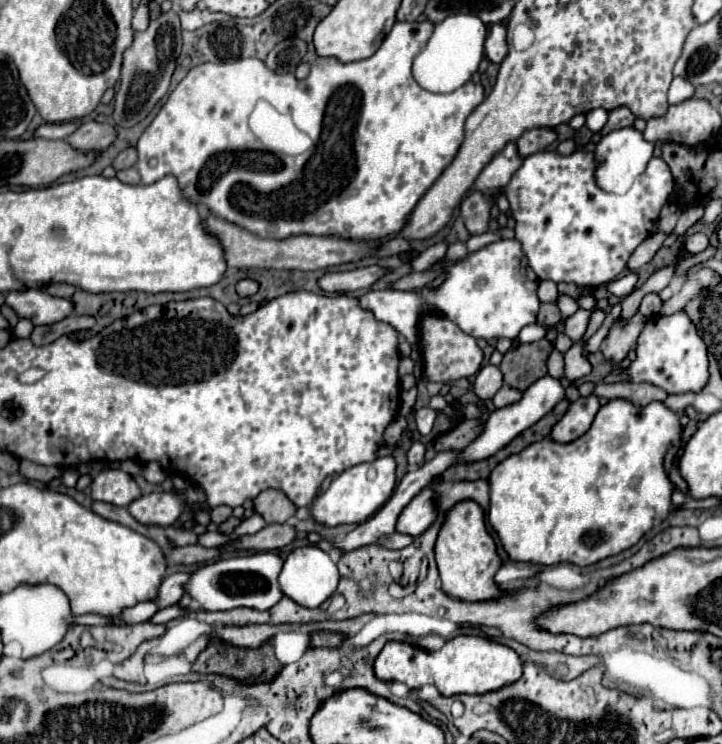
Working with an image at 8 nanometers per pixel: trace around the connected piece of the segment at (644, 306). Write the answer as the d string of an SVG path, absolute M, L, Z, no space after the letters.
M647 294L641 302L641 314L647 318L653 318L661 308L661 298L659 294Z

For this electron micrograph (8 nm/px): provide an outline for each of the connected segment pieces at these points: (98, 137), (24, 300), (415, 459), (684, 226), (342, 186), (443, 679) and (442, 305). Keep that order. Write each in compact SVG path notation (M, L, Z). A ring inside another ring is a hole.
M85 122L81 124L67 142L79 150L79 152L103 152L109 148L109 144L115 140L117 130L111 124L97 124L97 122Z
M25 290L25 292L9 292L5 296L5 304L11 306L19 318L31 320L35 326L53 324L61 318L73 314L75 304L67 298L49 296L43 290Z
M413 442L413 446L411 446L411 448L409 448L409 452L407 452L409 464L421 464L423 454L425 454L425 446L423 446L421 442Z
M691 206L691 208L685 208L683 214L679 216L679 220L677 220L677 224L675 224L675 228L673 228L671 234L683 236L683 234L685 234L685 232L687 232L701 216L703 216L703 206Z
M427 20L425 22L397 22L373 56L369 56L365 60L355 60L355 62L341 62L337 58L321 58L319 56L311 64L311 74L305 80L297 80L295 74L291 74L291 72L287 72L287 74L273 72L259 58L241 58L235 62L221 62L221 64L207 62L207 64L199 64L199 66L191 68L187 72L187 76L179 82L179 86L169 94L167 102L163 104L163 108L159 110L155 120L147 126L147 130L141 134L141 138L137 142L137 154L139 154L137 172L141 176L141 182L153 184L163 176L173 174L179 180L179 188L181 188L183 198L209 210L217 218L225 218L227 222L233 222L235 226L245 226L245 230L253 230L253 234L261 234L261 238L281 240L281 238L289 238L289 234L341 234L341 238L387 238L389 234L395 234L397 230L401 230L401 226L405 226L405 218L409 218L409 210L413 210L413 206L417 206L417 202L421 200L421 194L425 194L425 190L429 190L429 186L433 186L433 182L441 176L445 166L449 166L449 162L453 162L459 146L463 144L465 120L483 102L483 86L481 84L467 82L461 88L457 88L455 92L433 94L433 92L423 90L415 82L415 78L411 76L411 64L413 64L413 58L425 48L431 32L433 32L433 24ZM259 98L265 98L277 110L291 110L295 106L305 108L305 118L311 118L311 122L315 126L321 126L321 132L313 130L313 138L315 138L313 148L299 154L299 156L287 156L287 154L275 156L275 154L263 150L263 144L255 138L255 134L251 132L251 128L247 124L249 114L253 112L255 102Z
M457 636L437 652L427 652L423 648L387 642L373 664L375 676L383 682L403 682L411 690L425 684L435 684L443 696L457 694L487 694L489 690L501 690L501 686L511 686L523 674L523 660L519 654L503 644L489 642L479 636Z
M499 240L447 270L447 278L439 288L423 288L421 294L399 290L369 290L359 298L359 306L371 312L379 322L391 324L413 346L411 358L419 358L419 320L427 312L441 312L453 320L463 332L475 338L517 338L523 326L537 320L539 278L527 264L517 240Z

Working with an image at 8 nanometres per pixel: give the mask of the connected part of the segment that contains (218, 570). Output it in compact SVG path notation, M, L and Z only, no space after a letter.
M257 552L251 556L217 560L191 572L189 582L185 584L185 594L197 600L203 610L231 610L237 606L269 610L283 598L281 588L277 586L277 574L281 574L281 566L283 558L275 552Z

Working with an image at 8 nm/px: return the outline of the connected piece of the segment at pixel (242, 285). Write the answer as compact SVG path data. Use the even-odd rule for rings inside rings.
M241 280L239 284L237 284L237 294L241 296L241 298L249 298L249 296L253 296L253 294L257 294L259 292L259 282L257 280Z

